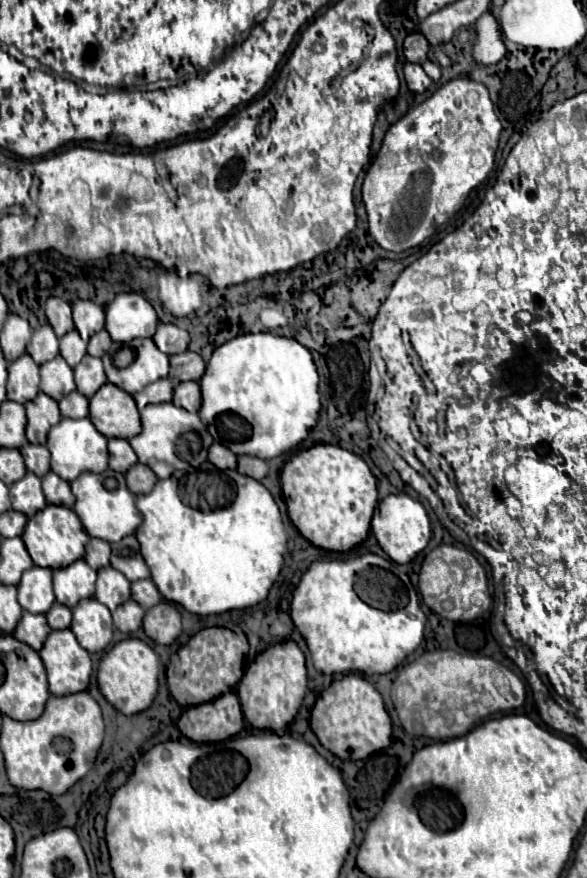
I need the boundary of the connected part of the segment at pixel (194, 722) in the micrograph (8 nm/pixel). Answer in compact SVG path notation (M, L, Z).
M228 691L214 701L190 707L178 719L178 729L194 743L214 743L234 737L244 717L236 693Z

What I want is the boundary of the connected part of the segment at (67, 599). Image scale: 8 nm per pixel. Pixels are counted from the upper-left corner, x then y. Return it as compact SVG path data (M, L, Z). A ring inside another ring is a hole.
M78 559L76 563L56 569L54 571L54 593L58 603L66 607L76 607L80 599L94 597L94 583L96 583L96 571L84 563L84 559Z

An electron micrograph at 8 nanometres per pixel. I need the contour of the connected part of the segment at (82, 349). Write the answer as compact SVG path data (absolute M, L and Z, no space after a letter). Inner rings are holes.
M76 329L68 331L60 339L60 355L66 359L66 363L70 367L74 367L76 363L80 363L80 359L86 355L86 343L82 341L82 337L78 335Z

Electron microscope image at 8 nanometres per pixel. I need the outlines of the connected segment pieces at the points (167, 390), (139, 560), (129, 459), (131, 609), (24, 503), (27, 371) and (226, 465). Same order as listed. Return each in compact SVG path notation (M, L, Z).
M158 379L156 383L150 383L148 387L144 387L140 393L134 395L138 409L144 409L148 403L166 403L172 401L172 383L170 379Z
M134 535L124 537L118 543L112 543L110 565L114 569L118 569L128 581L148 579L150 577L150 569L144 563L144 557L140 553L140 543L138 543L138 539Z
M110 439L108 441L108 451L110 451L112 471L126 473L132 465L138 463L136 453L132 451L132 447L130 447L130 443L126 439Z
M126 601L124 605L120 605L114 613L114 627L120 629L122 633L134 633L140 629L142 625L142 617L144 617L144 609L136 603L136 601Z
M26 473L20 481L12 483L10 485L10 501L12 501L12 509L24 513L28 519L32 515L36 515L36 511L46 507L40 479L34 473Z
M22 355L8 367L8 399L16 403L26 403L28 399L34 399L38 395L38 383L40 373L38 365L32 361L30 355Z
M214 443L208 451L210 463L214 463L218 469L236 469L236 455L228 451L224 445Z

